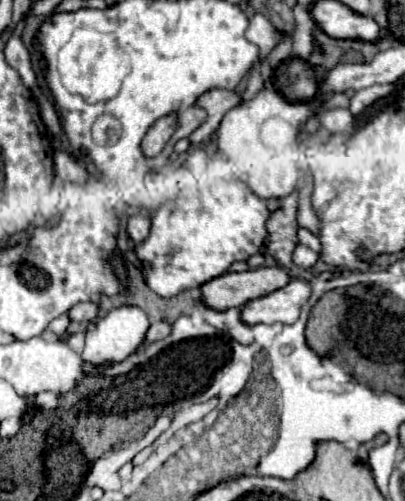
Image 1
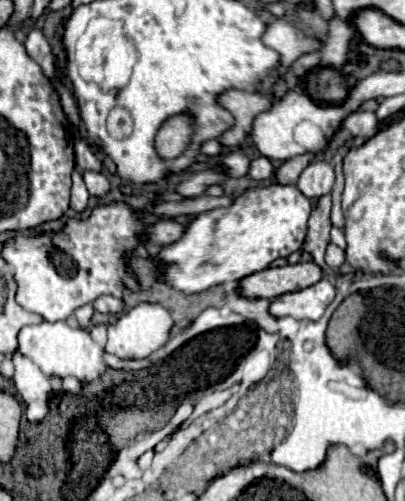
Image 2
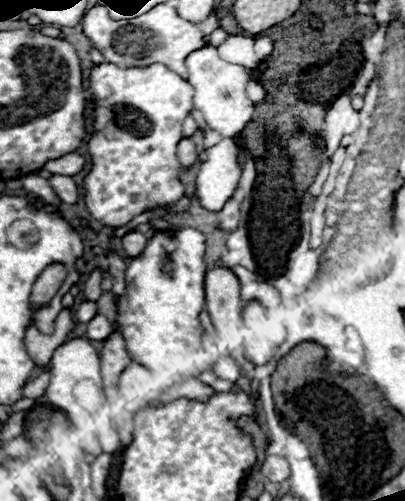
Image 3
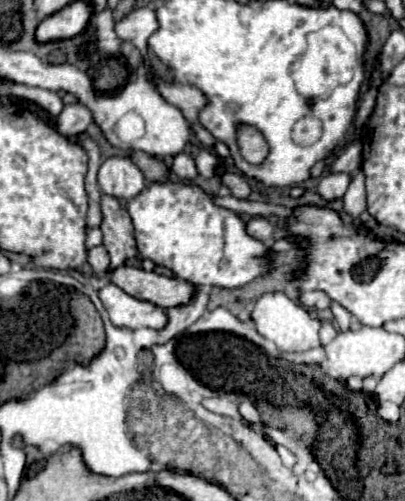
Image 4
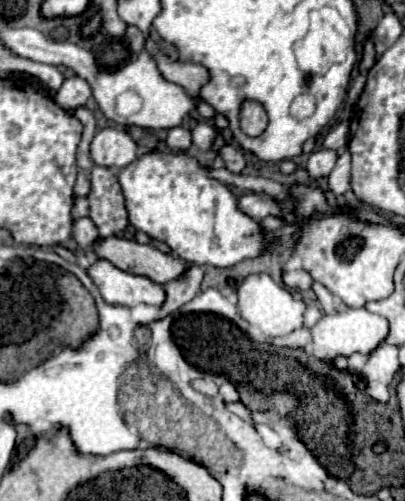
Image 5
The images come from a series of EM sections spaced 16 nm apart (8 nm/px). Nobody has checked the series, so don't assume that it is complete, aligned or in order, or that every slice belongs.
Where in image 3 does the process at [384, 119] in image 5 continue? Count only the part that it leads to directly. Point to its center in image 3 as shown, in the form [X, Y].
[14, 109]

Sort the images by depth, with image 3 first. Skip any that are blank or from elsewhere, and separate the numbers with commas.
3, 1, 2, 4, 5

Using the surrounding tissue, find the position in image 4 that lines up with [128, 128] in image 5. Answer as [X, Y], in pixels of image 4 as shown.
[133, 155]

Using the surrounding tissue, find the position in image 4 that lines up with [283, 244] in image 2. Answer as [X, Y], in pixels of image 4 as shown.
[158, 250]

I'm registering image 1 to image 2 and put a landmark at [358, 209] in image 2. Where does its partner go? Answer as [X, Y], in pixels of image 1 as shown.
[335, 209]

